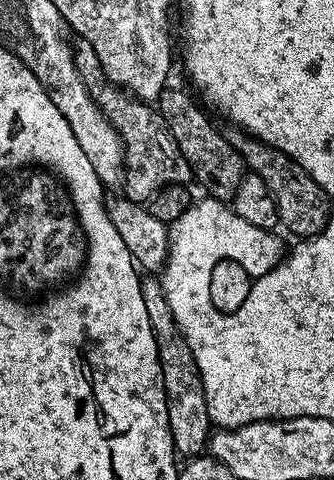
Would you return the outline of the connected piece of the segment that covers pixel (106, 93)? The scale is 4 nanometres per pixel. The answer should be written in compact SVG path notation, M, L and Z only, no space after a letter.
M75 36L72 41L76 71L80 71L80 79L84 79L84 87L88 87L88 95L104 111L108 123L116 127L124 147L126 160L126 184L124 196L130 201L139 203L149 202L165 185L181 185L191 180L190 168L180 155L180 147L176 139L168 131L164 119L159 115L153 104L142 101L133 93L121 89L116 83L104 75L104 67L100 67L100 58L88 39Z

